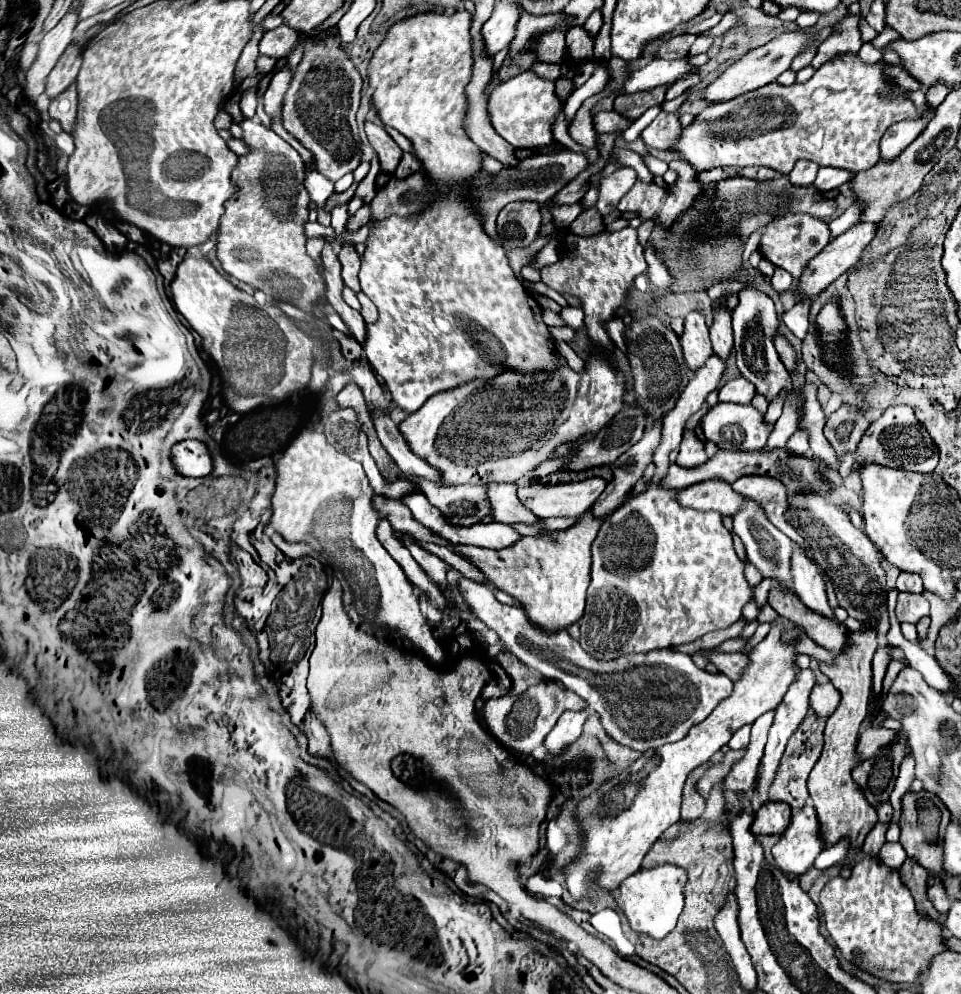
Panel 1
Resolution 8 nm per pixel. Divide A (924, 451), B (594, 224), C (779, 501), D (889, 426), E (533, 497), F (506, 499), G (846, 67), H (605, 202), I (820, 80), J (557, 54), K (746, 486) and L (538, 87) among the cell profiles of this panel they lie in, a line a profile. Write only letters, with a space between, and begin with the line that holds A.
A D
B
C K
E
F
G I
H
J
L

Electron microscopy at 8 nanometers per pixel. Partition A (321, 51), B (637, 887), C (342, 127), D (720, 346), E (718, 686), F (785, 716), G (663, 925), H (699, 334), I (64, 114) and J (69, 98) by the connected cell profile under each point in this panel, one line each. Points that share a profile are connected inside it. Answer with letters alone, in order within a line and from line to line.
A C
B G
D
E
F
H
I J

